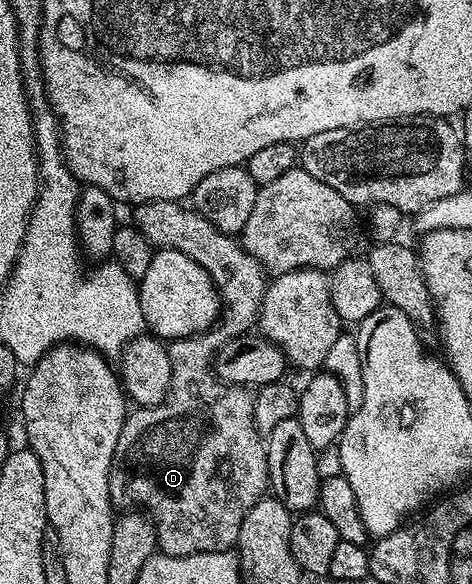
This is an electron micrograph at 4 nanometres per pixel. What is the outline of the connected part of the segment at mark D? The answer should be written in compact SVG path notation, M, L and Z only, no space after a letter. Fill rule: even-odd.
M143 201L142 204L135 206L134 212L136 212L136 218L134 218L136 229L142 231L142 235L146 235L146 239L150 239L153 247L157 250L173 249L174 251L182 251L182 255L190 255L190 259L194 259L194 263L198 263L198 267L202 267L206 271L206 275L210 275L214 287L220 293L222 308L220 316L212 328L193 337L183 337L171 342L167 346L170 367L172 368L172 390L168 392L167 401L162 405L137 408L135 411L129 412L128 416L124 418L122 435L118 435L118 447L114 447L114 459L110 463L110 499L117 510L132 511L139 507L147 512L153 523L156 524L156 544L159 552L171 557L198 555L199 553L223 553L235 546L238 539L238 531L242 531L242 519L246 519L246 511L250 511L250 507L254 507L254 503L258 503L261 497L269 492L270 482L268 480L268 450L266 448L266 441L260 430L257 429L256 420L254 419L253 390L243 385L227 385L225 381L221 381L216 375L214 362L216 352L227 341L235 337L244 336L245 333L249 332L257 324L266 288L266 274L258 263L258 259L254 259L254 255L245 253L243 245L240 244L235 236L218 231L218 227L214 227L214 223L206 220L197 209L192 208L191 204L179 201Z

